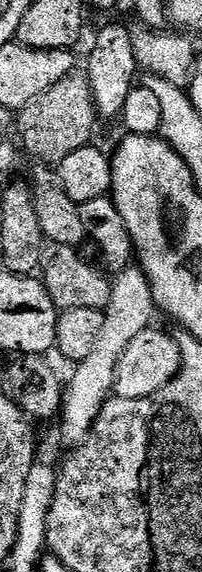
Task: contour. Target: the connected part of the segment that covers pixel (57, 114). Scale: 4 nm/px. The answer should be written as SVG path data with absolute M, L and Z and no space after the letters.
M72 71L61 83L53 83L45 95L37 95L33 103L18 110L19 137L31 157L47 167L58 166L67 155L92 144L97 112L90 83L82 72Z

